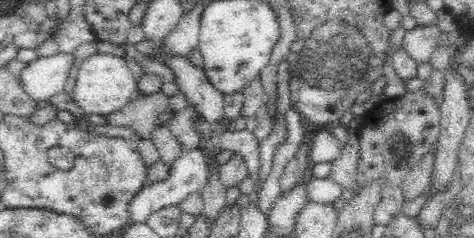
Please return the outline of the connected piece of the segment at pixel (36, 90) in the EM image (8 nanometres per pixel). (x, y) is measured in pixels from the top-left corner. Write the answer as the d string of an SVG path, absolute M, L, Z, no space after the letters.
M73 53L40 56L37 60L27 63L18 80L23 91L42 105L54 94L62 92L69 70L73 68L73 62L75 62Z

